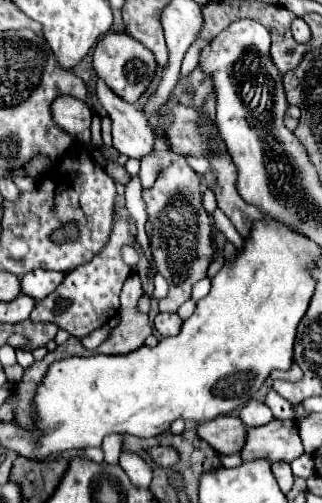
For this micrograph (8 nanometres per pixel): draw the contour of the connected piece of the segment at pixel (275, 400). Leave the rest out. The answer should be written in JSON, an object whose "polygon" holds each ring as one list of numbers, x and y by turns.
{"polygon":[[273,388,269,390,269,394,267,394,267,398,265,398,265,404,271,408,271,412,273,412,273,416,275,418,287,418,287,420,295,420,295,414,293,414,293,406,283,398,283,396,279,396]]}

